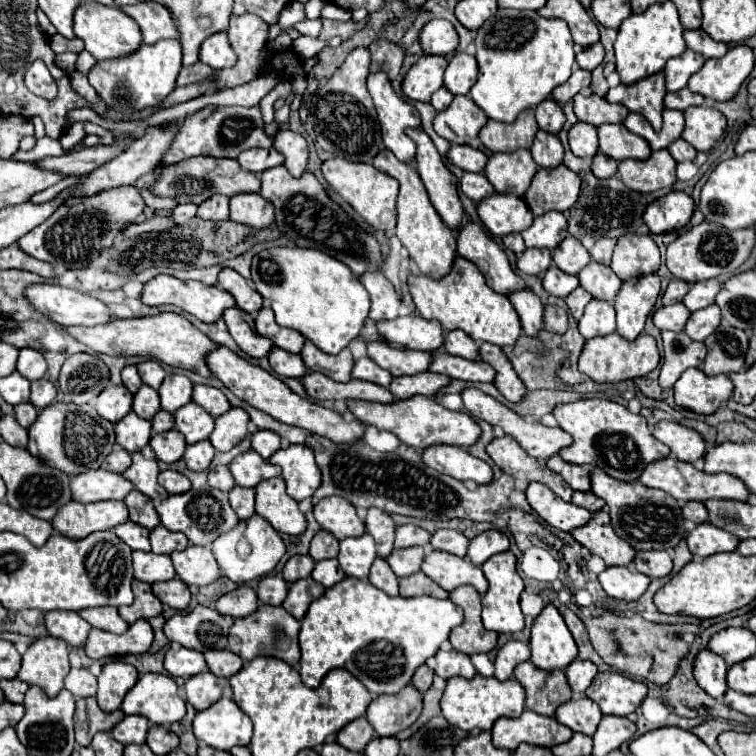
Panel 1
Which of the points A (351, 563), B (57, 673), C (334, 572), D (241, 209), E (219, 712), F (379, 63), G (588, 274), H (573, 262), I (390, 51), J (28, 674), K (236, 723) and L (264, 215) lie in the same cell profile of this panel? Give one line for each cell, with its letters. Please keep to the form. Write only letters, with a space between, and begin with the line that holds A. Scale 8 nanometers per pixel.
A
B J
C
D L
E K
F I
G
H

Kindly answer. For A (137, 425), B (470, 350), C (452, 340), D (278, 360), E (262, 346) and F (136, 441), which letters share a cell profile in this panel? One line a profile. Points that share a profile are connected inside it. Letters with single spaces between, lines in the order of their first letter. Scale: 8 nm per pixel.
A F
B C
D
E

